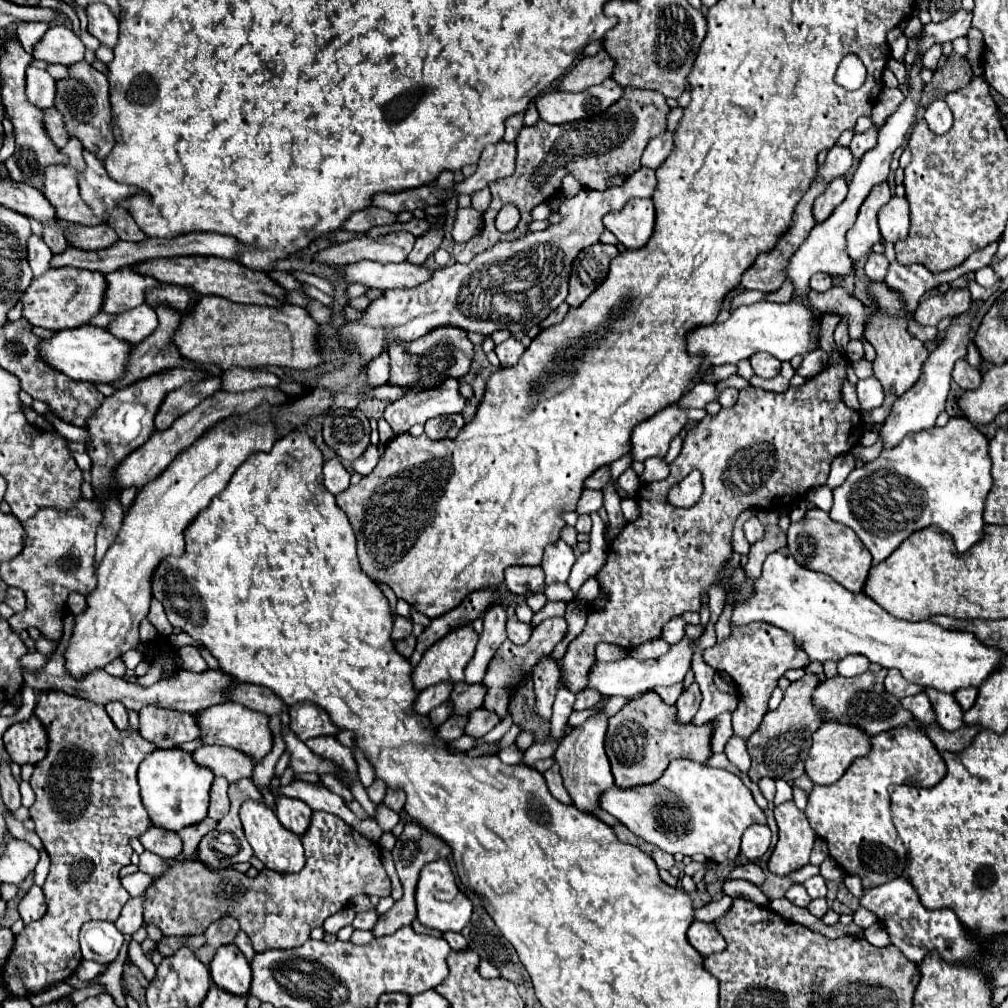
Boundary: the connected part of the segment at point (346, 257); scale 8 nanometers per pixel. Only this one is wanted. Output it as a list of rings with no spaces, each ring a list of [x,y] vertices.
[[[389,232],[381,238],[361,236],[345,244],[331,246],[317,254],[319,262],[327,264],[353,264],[359,260],[375,262],[403,262],[413,250],[415,236],[411,232]]]

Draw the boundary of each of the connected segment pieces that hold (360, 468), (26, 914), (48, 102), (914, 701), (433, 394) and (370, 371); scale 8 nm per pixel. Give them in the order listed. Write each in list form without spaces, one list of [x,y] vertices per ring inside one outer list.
[[[369,446],[367,452],[353,462],[353,468],[355,468],[355,472],[359,472],[361,476],[367,476],[367,474],[373,472],[373,468],[375,468],[377,462],[379,462],[379,458],[381,458],[379,448],[377,448],[377,446]]]
[[[33,886],[25,898],[19,902],[19,914],[21,914],[21,920],[25,924],[31,924],[39,918],[45,916],[45,910],[47,910],[47,904],[45,904],[45,894],[39,886]]]
[[[27,68],[27,100],[37,108],[45,110],[53,106],[55,100],[55,80],[47,74],[47,70]]]
[[[919,692],[917,696],[907,696],[901,700],[901,704],[915,716],[915,720],[923,722],[923,726],[931,726],[935,722],[935,712],[933,712],[931,702],[927,700],[925,692]]]
[[[447,378],[443,384],[439,384],[439,388],[431,388],[427,392],[409,392],[385,408],[385,420],[395,434],[403,434],[413,424],[425,424],[429,418],[459,414],[467,402],[459,396],[457,386],[457,379]]]
[[[387,351],[371,361],[367,367],[367,378],[365,383],[370,387],[377,387],[386,384],[389,379],[390,358]]]

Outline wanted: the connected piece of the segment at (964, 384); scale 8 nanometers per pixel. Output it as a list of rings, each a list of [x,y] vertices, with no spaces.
[[[959,360],[955,362],[953,368],[953,380],[963,388],[963,390],[975,390],[981,384],[981,370],[979,368],[971,368],[971,364],[967,364],[967,360]]]

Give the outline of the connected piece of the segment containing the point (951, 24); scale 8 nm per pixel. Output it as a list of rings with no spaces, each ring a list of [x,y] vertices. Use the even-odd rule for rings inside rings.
[[[959,10],[955,12],[951,18],[939,22],[939,24],[927,24],[923,30],[925,30],[925,36],[915,42],[915,48],[909,48],[907,54],[905,54],[905,64],[911,64],[915,60],[915,54],[917,54],[917,48],[919,52],[925,52],[931,44],[935,42],[951,42],[959,36],[967,36],[967,30],[971,28],[971,12],[967,10]]]

